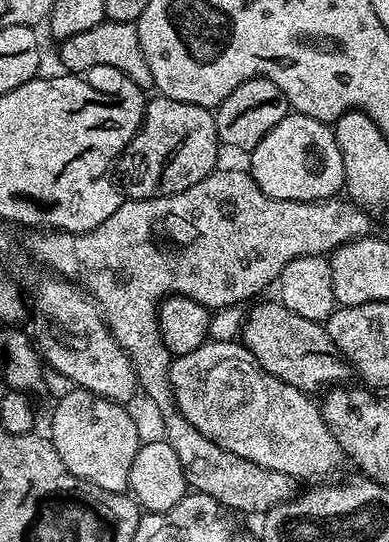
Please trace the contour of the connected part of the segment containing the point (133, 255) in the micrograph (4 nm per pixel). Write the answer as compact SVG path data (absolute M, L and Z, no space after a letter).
M221 166L211 174L207 174L207 178L203 178L203 182L195 182L195 186L187 186L187 190L183 190L179 194L171 194L163 198L147 198L146 200L122 199L119 210L115 210L115 214L111 214L111 218L107 218L107 222L95 226L95 230L91 230L90 232L34 231L30 235L33 237L29 240L29 252L39 263L46 264L49 267L46 269L52 270L56 275L62 276L65 280L72 280L78 288L85 289L93 297L93 303L100 308L102 316L105 317L105 324L109 327L110 334L117 339L119 346L129 355L129 361L133 363L133 368L137 372L140 391L142 393L146 392L149 395L150 402L157 407L157 412L161 415L161 424L165 427L163 439L169 443L171 450L175 450L175 454L179 457L179 466L183 466L186 485L193 492L202 492L211 498L215 498L226 509L234 508L237 512L264 514L276 506L276 504L287 502L297 495L299 491L297 477L291 474L279 474L279 470L267 470L255 462L247 462L247 458L239 458L239 454L231 454L231 450L223 450L223 446L211 442L211 438L207 438L207 434L199 434L199 430L195 430L195 426L191 426L191 422L187 422L187 418L183 418L183 414L177 409L177 399L173 396L173 387L171 386L171 378L169 377L171 357L161 337L159 322L157 321L157 309L160 308L161 301L167 296L186 296L210 310L220 310L222 308L242 305L243 300L257 295L269 283L270 287L280 277L281 271L287 266L287 262L291 262L295 258L303 258L304 256L325 256L326 254L333 253L336 248L343 246L347 242L357 240L360 236L370 235L369 216L370 213L366 209L345 198L330 198L320 202L311 200L299 202L298 200L271 198L267 194L263 194L263 190L259 190L259 186L255 183L252 176L249 175L248 171L241 169L240 172L237 168L224 168L224 166Z

